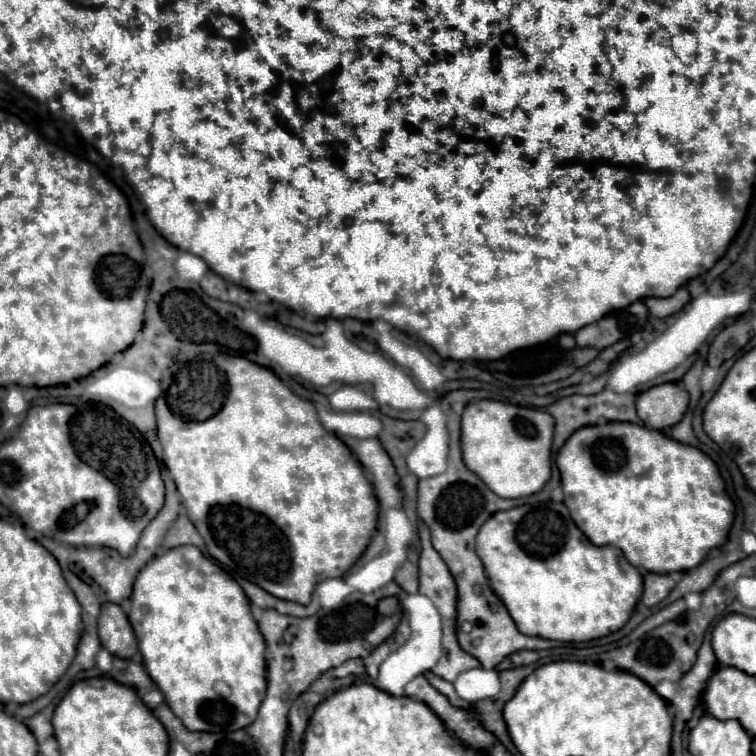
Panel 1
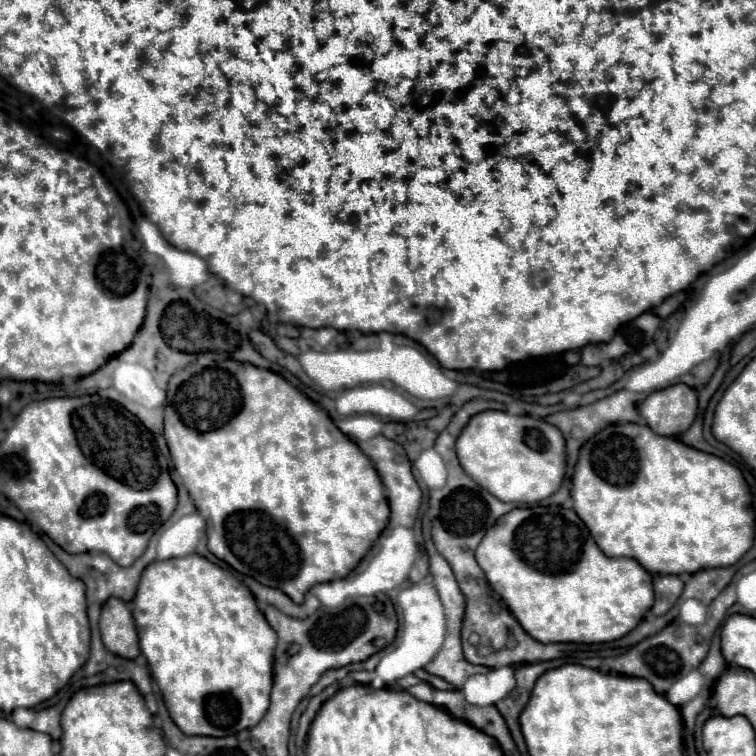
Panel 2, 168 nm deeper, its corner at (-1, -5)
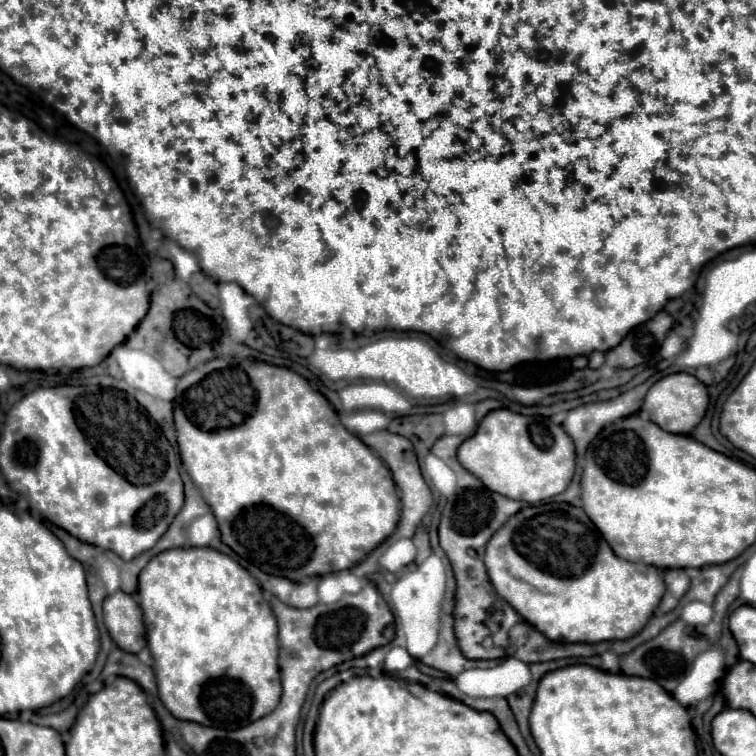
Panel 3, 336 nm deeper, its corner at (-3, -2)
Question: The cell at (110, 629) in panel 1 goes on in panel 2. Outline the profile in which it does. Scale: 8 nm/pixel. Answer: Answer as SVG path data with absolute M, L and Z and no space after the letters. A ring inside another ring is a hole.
M108 598L102 606L100 632L104 646L122 658L136 658L140 654L138 634L128 604L120 598Z

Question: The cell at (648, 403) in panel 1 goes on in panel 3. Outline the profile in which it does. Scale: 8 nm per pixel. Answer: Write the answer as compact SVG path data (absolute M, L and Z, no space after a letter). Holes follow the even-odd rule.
M674 373L674 375L666 375L660 381L656 381L650 387L650 391L644 399L644 405L642 405L642 409L648 413L652 423L656 423L658 427L662 427L668 433L680 433L680 435L692 433L692 429L704 417L706 407L708 407L706 385L702 385L696 377L692 377L688 373Z

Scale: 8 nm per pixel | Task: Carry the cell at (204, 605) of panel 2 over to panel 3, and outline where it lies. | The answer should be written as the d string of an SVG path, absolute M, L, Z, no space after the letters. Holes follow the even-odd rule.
M208 547L200 549L168 549L158 553L148 561L148 565L140 573L140 585L138 585L138 605L144 613L144 627L146 627L146 641L148 649L154 657L154 673L158 679L158 693L166 709L182 721L194 721L206 727L218 727L218 729L238 729L244 725L250 725L252 721L268 715L280 701L280 671L278 671L278 625L268 605L262 603L260 587L254 583L254 579L248 575L244 567L240 567L232 557L218 553Z

